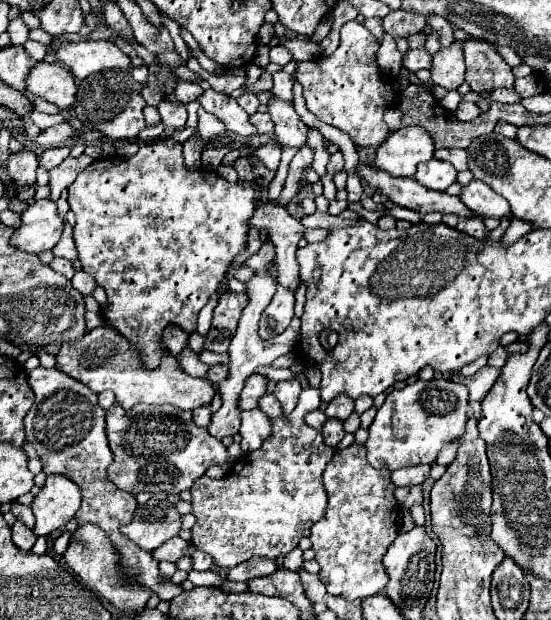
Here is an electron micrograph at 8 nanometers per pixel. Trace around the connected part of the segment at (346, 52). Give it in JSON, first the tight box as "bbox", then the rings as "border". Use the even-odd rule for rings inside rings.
{"bbox":[295,20,397,148],"border":[[[353,20],[341,26],[341,44],[333,56],[299,62],[299,68],[295,72],[295,78],[303,86],[303,96],[309,112],[313,112],[321,122],[343,130],[357,146],[363,148],[377,148],[389,136],[383,114],[397,100],[393,86],[373,60],[377,50],[379,44],[375,36],[363,24]],[[353,24],[359,28],[353,30]],[[351,32],[357,34],[357,40]]]}

